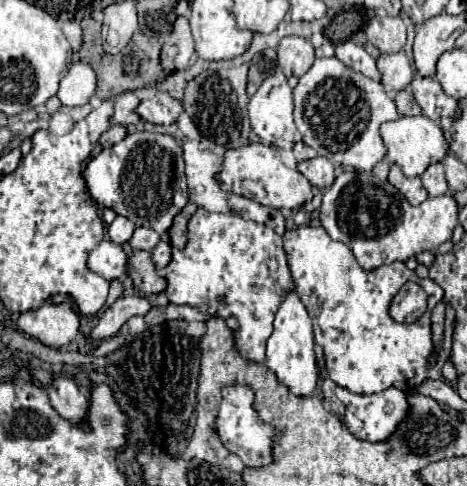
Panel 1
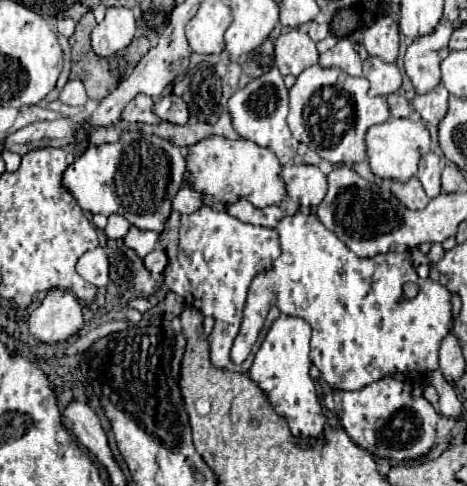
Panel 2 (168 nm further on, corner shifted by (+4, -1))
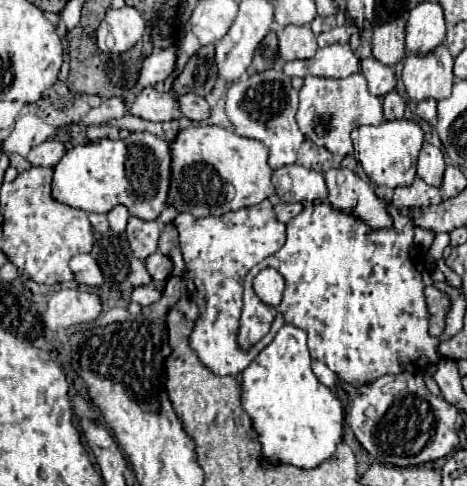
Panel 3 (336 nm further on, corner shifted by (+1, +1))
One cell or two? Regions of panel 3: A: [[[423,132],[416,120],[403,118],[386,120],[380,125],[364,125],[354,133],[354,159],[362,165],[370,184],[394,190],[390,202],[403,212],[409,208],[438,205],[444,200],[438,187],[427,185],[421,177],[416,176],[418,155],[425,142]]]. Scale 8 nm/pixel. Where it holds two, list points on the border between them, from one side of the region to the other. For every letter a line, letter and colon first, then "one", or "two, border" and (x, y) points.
A: two, border (416, 176), (409, 184), (397, 186), (394, 190)

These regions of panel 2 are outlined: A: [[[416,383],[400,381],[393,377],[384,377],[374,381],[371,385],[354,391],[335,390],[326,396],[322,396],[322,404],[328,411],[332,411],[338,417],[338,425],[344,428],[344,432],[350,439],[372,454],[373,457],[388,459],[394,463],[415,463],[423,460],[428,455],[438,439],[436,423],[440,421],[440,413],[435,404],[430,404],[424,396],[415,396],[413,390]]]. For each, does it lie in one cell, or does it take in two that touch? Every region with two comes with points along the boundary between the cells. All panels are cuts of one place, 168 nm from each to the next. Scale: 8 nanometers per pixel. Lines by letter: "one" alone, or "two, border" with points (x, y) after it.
A: one

